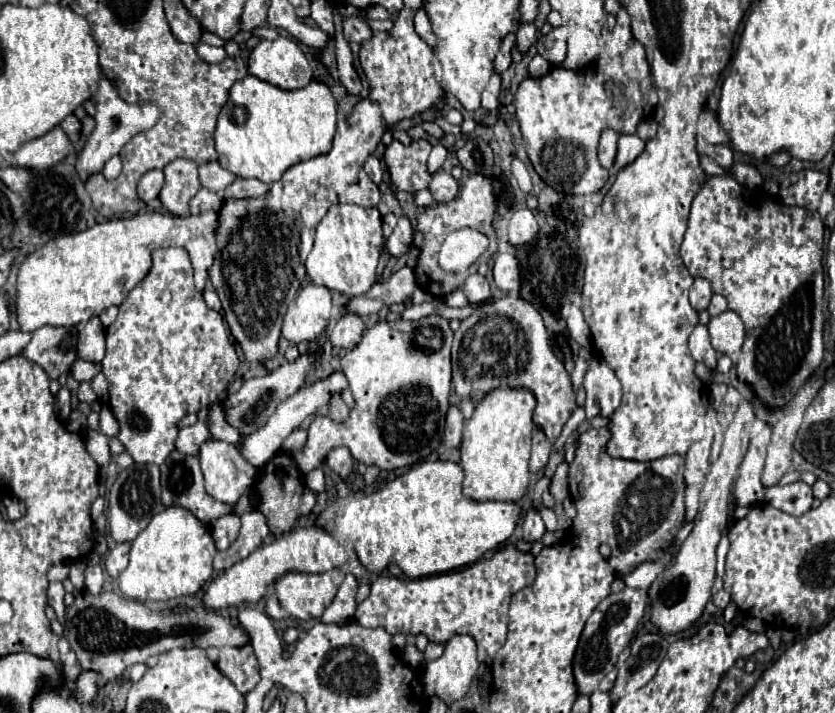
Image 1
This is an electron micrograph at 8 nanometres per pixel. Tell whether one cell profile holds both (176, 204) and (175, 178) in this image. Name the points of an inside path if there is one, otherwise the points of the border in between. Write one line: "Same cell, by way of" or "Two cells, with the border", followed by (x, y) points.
Same cell, by way of (173, 192)

